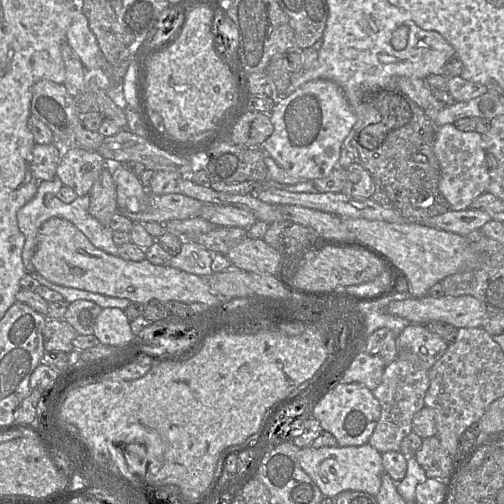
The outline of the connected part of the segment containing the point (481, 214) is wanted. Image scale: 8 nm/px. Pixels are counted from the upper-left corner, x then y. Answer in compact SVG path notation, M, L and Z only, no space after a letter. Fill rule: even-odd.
M470 207L461 211L449 210L424 220L421 225L465 237L474 231L481 231L484 224L492 219L486 211Z

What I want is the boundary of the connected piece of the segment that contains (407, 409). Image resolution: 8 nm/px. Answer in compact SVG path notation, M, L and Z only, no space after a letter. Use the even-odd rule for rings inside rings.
M397 357L386 365L380 385L372 390L380 403L381 413L368 443L380 453L400 451L402 440L412 432L414 415L425 406L424 398L429 386L429 372L409 361Z

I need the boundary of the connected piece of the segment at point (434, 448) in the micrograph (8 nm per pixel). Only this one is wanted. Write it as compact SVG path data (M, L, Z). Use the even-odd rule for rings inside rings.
M435 435L424 438L415 458L426 473L427 478L445 480L453 475L453 459Z

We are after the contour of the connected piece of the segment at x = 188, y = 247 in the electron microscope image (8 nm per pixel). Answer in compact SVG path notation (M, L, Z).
M183 241L180 252L172 256L169 265L191 274L209 276L213 273L211 263L212 252L193 241Z

